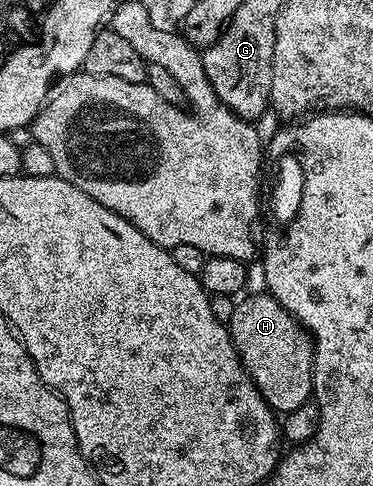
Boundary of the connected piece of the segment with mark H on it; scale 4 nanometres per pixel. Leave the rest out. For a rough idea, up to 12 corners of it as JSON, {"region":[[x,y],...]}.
{"region":[[271,295],[229,331],[276,414],[312,399],[312,333]]}

